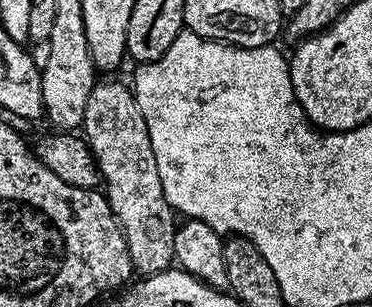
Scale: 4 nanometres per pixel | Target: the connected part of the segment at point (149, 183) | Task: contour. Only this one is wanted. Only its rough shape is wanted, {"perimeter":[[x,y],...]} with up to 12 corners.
{"perimeter":[[94,82],[83,138],[138,276],[174,266],[163,193],[133,89]]}

